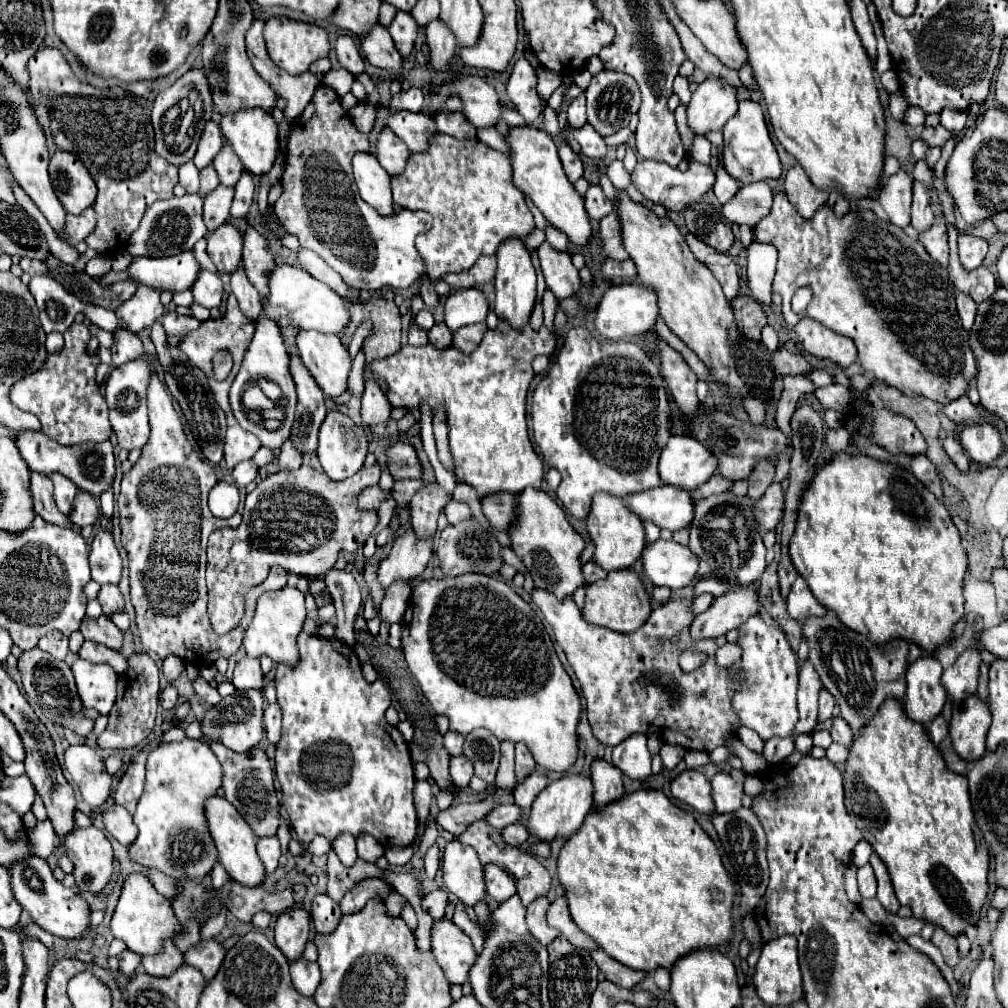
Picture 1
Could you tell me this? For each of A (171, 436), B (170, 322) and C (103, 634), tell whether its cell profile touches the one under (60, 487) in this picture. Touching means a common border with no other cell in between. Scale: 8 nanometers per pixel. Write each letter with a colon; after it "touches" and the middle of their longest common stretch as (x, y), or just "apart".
A: apart
B: apart
C: apart

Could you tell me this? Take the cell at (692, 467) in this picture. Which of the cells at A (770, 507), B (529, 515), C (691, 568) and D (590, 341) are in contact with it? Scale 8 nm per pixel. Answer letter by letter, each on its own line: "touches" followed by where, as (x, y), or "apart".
A: apart
B: apart
C: apart
D: touches (659, 459)

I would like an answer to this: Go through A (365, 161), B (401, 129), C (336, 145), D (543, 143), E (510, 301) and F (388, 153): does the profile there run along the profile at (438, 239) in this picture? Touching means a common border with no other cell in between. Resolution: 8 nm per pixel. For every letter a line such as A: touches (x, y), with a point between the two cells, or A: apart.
A: touches (391, 191)
B: touches (428, 145)
C: touches (422, 234)
D: touches (512, 176)
E: touches (506, 240)
F: touches (405, 167)

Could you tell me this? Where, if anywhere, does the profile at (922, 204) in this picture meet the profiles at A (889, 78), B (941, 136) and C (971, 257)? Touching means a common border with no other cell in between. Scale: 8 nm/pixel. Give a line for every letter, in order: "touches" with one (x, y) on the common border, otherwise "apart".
A: apart
B: apart
C: apart

